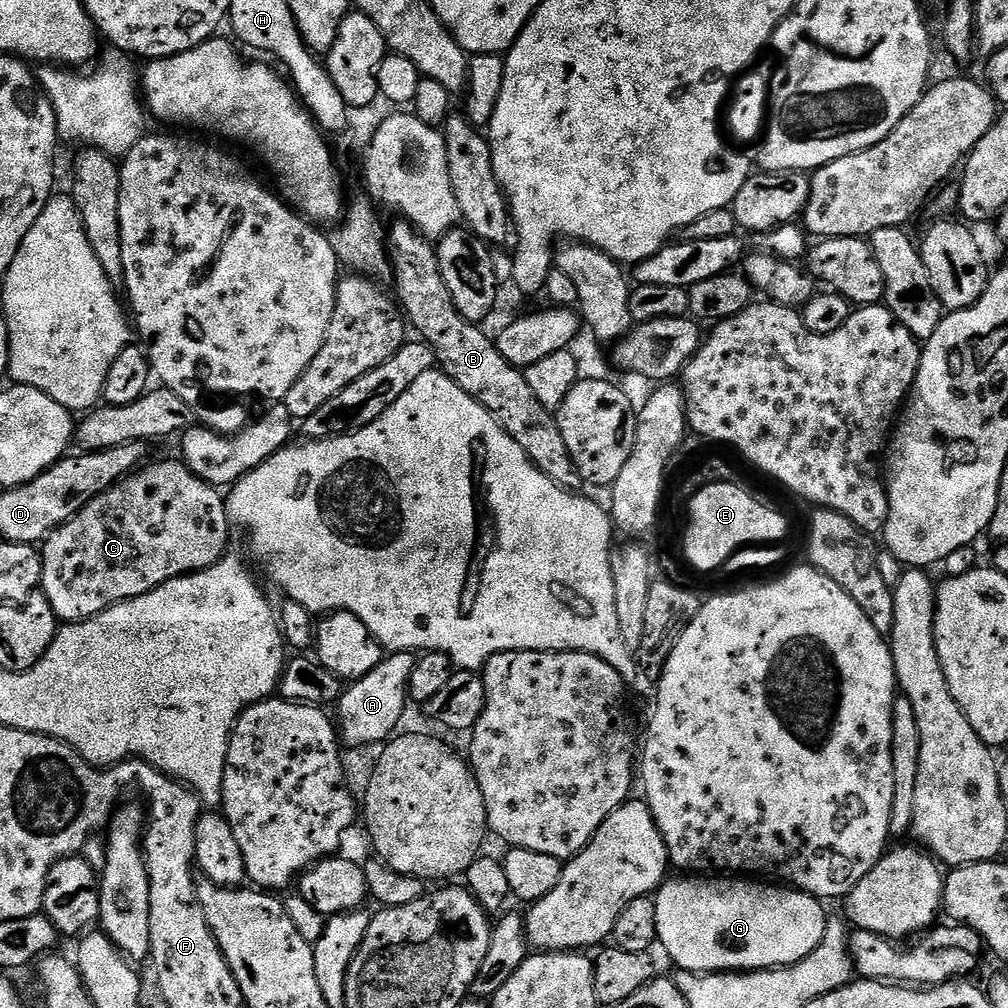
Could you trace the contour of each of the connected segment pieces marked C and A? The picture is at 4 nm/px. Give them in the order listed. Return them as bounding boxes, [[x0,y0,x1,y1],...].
[[40,459,230,622],[338,652,417,748]]

